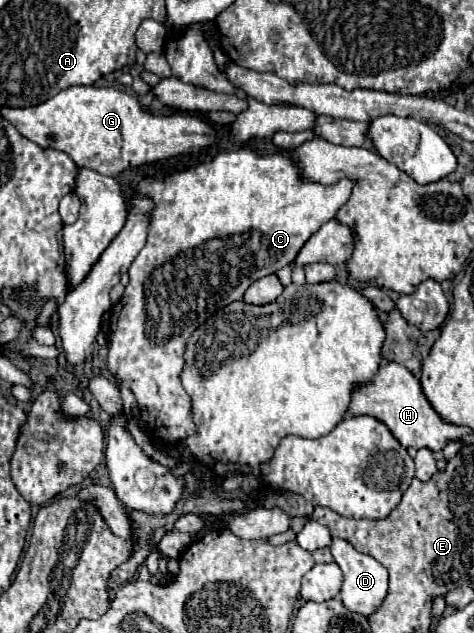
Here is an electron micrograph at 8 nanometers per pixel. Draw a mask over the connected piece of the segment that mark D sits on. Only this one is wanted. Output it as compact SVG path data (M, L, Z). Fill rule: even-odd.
M333 539L329 549L335 557L335 563L341 567L341 571L345 575L345 581L343 581L343 587L341 587L341 593L339 593L343 605L353 613L369 617L371 613L375 613L379 609L379 605L383 603L383 599L387 595L387 569L377 559L373 559L371 555L359 553L345 539Z

